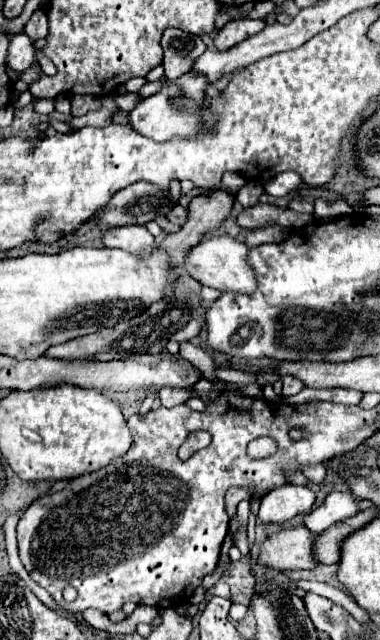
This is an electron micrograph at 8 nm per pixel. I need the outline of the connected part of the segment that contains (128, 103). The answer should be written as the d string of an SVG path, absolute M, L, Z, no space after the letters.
M114 92L114 94L112 94L112 100L116 100L116 106L118 106L120 110L130 112L130 110L136 106L138 96L136 96L136 94L124 94L124 96L120 96L118 92Z

